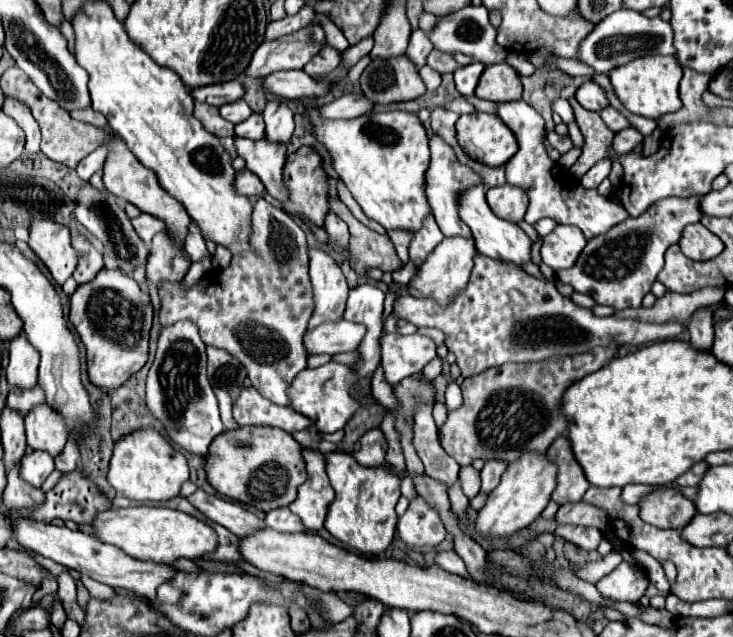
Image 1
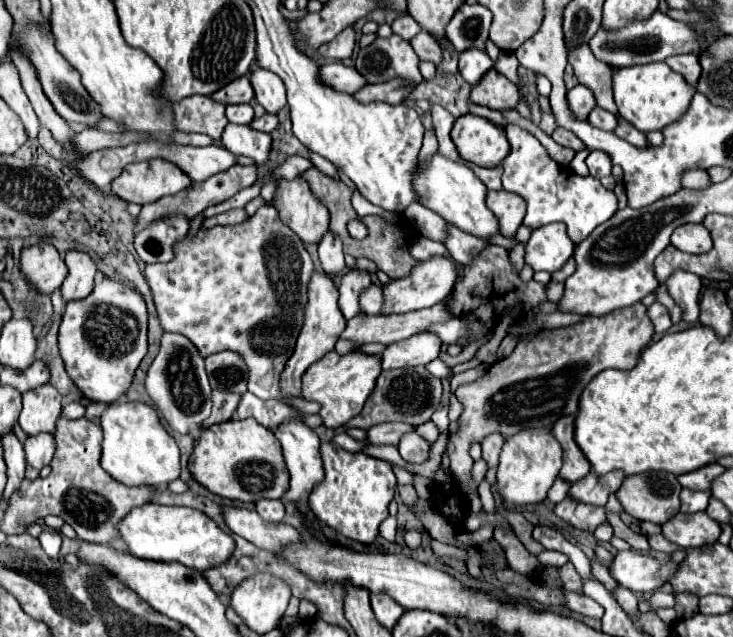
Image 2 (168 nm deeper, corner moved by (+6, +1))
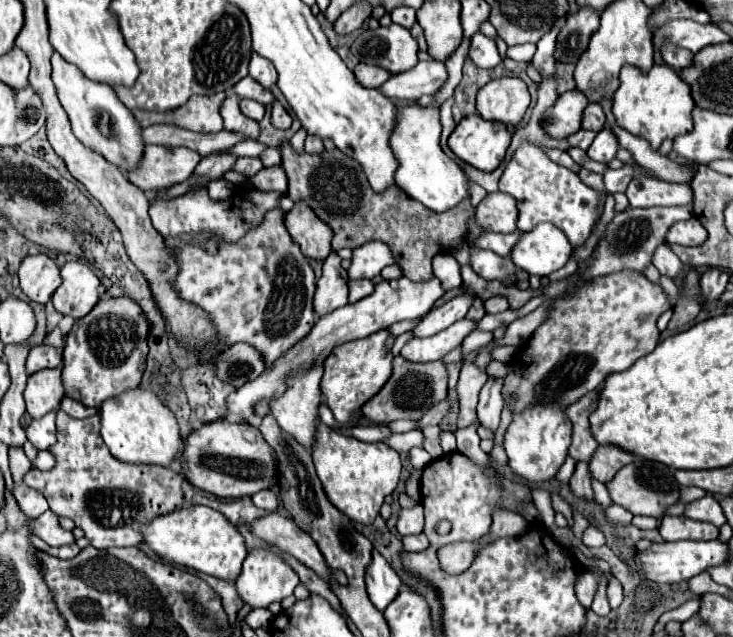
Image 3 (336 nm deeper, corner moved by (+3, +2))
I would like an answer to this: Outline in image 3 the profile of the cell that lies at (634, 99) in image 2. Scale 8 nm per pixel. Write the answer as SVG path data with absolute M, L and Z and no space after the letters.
M653 65L653 69L645 75L635 67L623 67L621 85L613 95L611 111L621 129L645 139L657 151L665 139L675 139L691 131L693 107L691 89L677 77L677 71L667 65Z

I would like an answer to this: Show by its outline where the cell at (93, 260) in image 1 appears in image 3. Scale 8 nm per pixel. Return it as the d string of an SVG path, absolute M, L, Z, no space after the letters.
M69 261L61 267L63 283L53 293L53 307L75 319L85 317L99 301L99 285L101 281L93 273L93 269L79 261Z

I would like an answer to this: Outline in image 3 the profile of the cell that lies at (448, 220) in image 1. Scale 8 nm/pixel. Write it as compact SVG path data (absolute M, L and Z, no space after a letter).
M471 247L471 267L479 277L487 281L505 281L517 271L511 259L501 257L493 251L483 251L475 247Z

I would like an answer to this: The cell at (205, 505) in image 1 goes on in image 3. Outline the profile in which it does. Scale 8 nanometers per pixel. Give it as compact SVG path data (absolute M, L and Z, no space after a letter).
M271 513L267 517L261 517L253 523L255 535L261 539L269 541L271 545L277 545L279 549L291 553L295 559L299 559L303 565L313 569L323 581L347 585L347 577L343 571L333 571L327 563L325 557L321 555L317 543L311 539L309 533L305 533L291 517L285 517L281 513Z

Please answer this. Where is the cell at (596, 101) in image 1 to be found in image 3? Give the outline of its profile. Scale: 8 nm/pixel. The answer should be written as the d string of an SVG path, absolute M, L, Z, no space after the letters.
M567 91L559 95L555 105L545 111L545 133L553 139L567 139L569 135L577 133L581 129L583 109L587 105L587 99L583 99L583 95L579 95L577 91Z

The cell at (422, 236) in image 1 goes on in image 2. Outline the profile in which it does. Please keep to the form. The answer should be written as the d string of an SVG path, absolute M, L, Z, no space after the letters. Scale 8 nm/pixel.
M426 130L426 134L424 134L424 146L422 146L420 156L418 156L420 164L428 162L430 156L432 156L436 150L438 150L438 142L436 142L436 136L434 136L434 130Z

